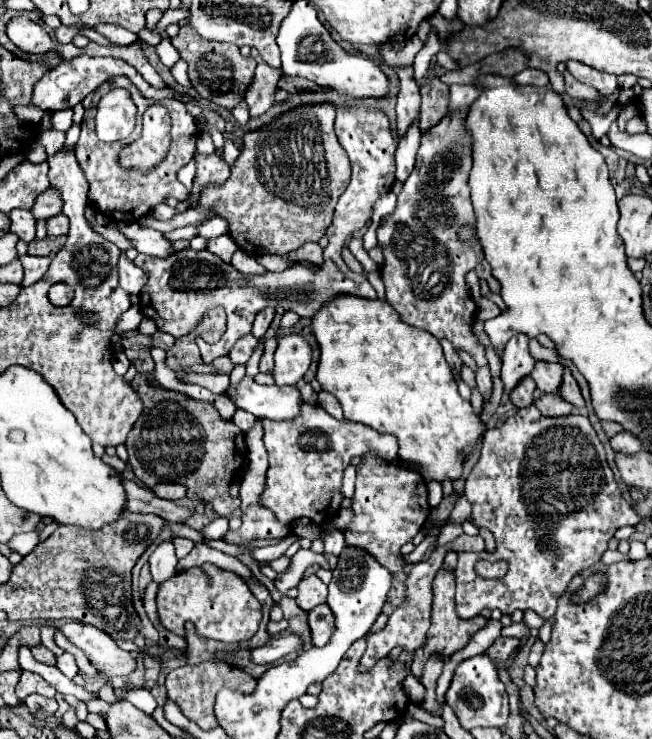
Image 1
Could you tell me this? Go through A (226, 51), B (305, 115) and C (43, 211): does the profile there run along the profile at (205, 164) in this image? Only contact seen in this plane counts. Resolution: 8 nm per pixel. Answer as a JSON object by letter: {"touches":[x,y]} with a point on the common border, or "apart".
{"A":"apart","B":{"touches":[210,184]},"C":"apart"}

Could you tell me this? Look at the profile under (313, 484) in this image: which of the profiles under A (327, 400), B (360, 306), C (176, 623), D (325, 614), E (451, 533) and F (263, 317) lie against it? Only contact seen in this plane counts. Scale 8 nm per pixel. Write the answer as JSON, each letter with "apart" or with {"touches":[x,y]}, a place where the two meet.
{"A":{"touches":[329,413]},"B":{"touches":[379,432]},"C":"apart","D":"apart","E":"apart","F":"apart"}

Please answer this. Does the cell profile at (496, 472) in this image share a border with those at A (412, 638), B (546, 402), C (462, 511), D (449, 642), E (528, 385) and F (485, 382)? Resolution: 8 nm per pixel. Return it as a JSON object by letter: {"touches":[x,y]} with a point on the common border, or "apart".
{"A":{"touches":[470,551]},"B":{"touches":[550,416]},"C":{"touches":[469,502]},"D":{"touches":[454,601]},"E":{"touches":[525,406]},"F":"apart"}

